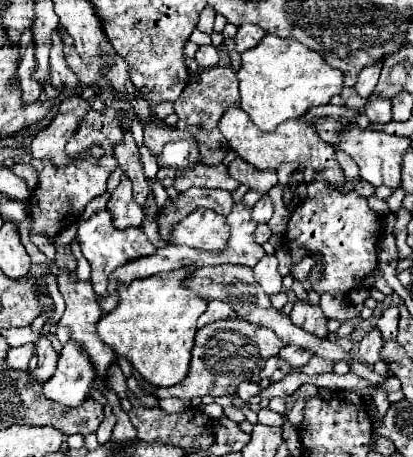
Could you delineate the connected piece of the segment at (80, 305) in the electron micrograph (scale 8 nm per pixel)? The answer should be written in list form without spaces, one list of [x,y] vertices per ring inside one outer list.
[[[59,269],[57,283],[59,283],[59,291],[61,291],[61,295],[65,297],[65,303],[67,303],[65,315],[61,317],[59,325],[69,327],[69,329],[71,329],[71,339],[83,343],[85,351],[89,353],[89,357],[91,357],[91,361],[93,361],[93,365],[95,365],[95,369],[97,369],[97,377],[101,379],[101,377],[105,377],[105,371],[109,369],[115,353],[113,353],[113,349],[111,349],[109,345],[105,345],[105,343],[101,341],[101,337],[97,335],[97,321],[101,319],[103,311],[101,311],[101,307],[99,307],[99,303],[97,303],[95,291],[93,291],[93,287],[91,287],[89,281],[79,281],[79,279],[73,281],[73,277],[69,275],[67,269]]]

